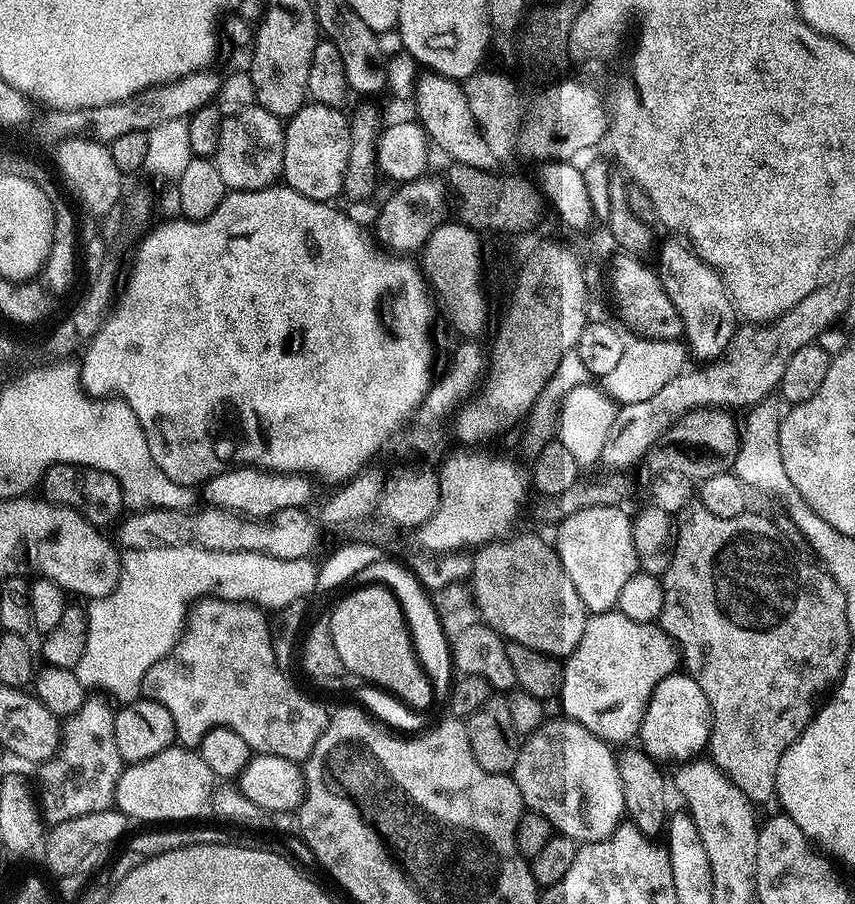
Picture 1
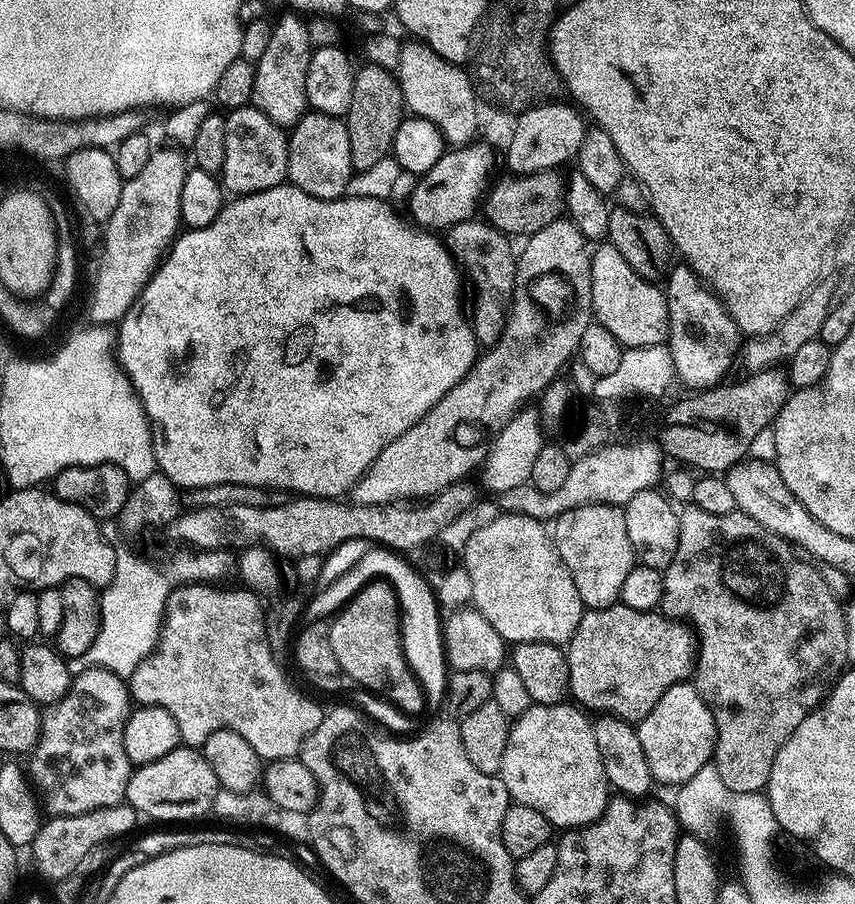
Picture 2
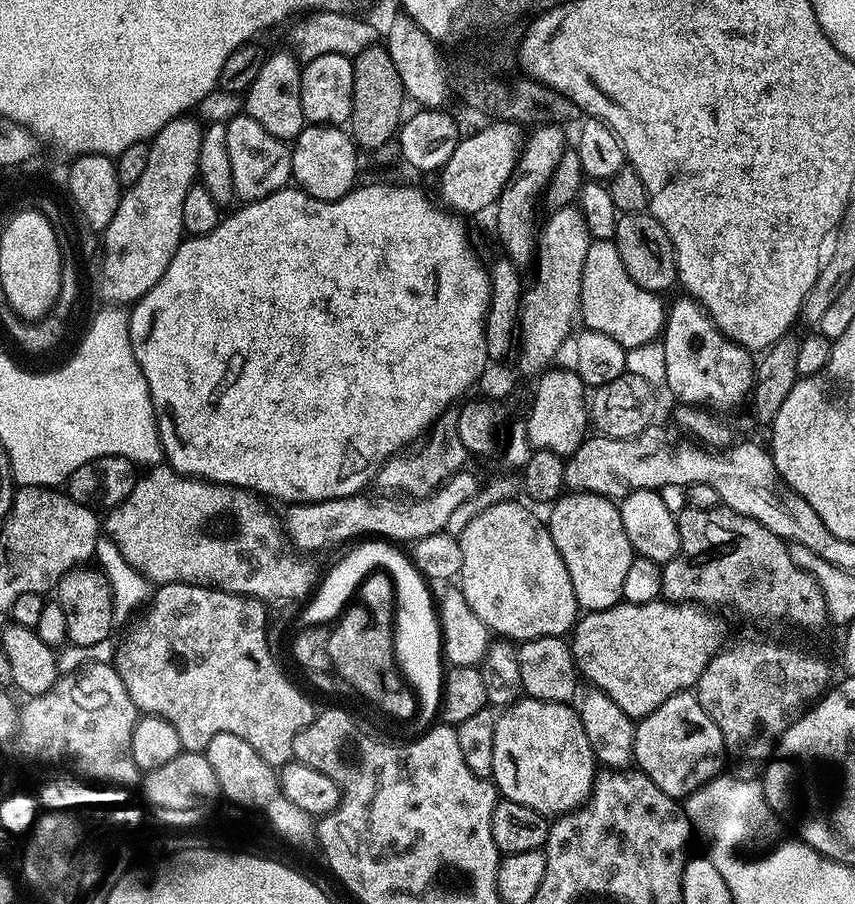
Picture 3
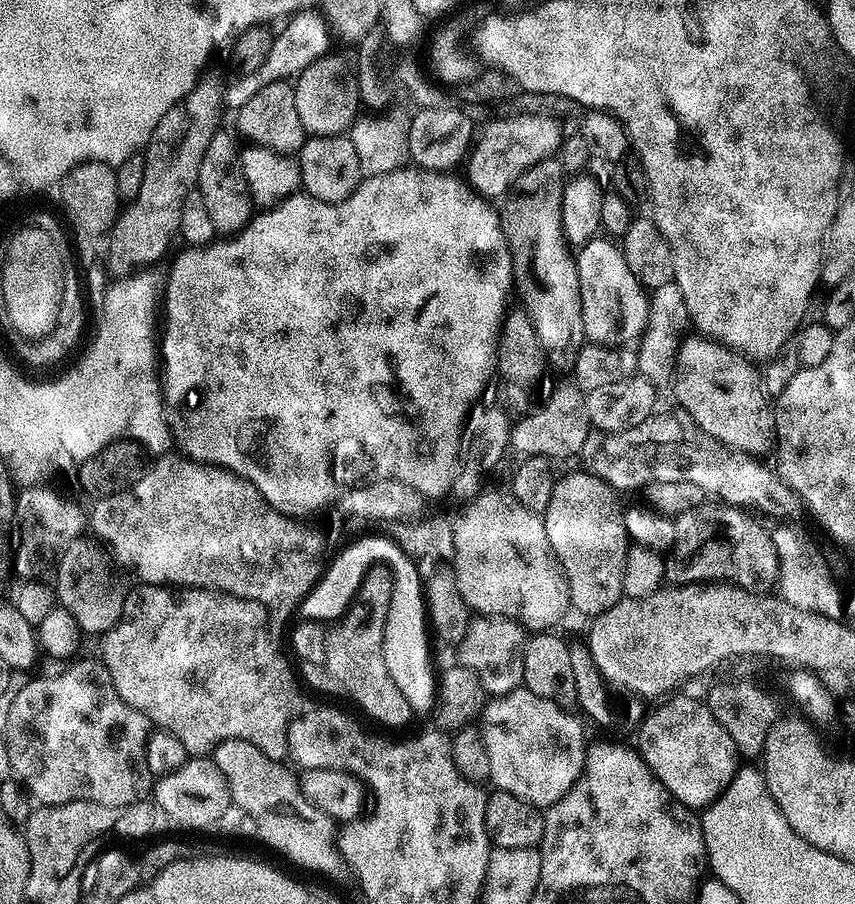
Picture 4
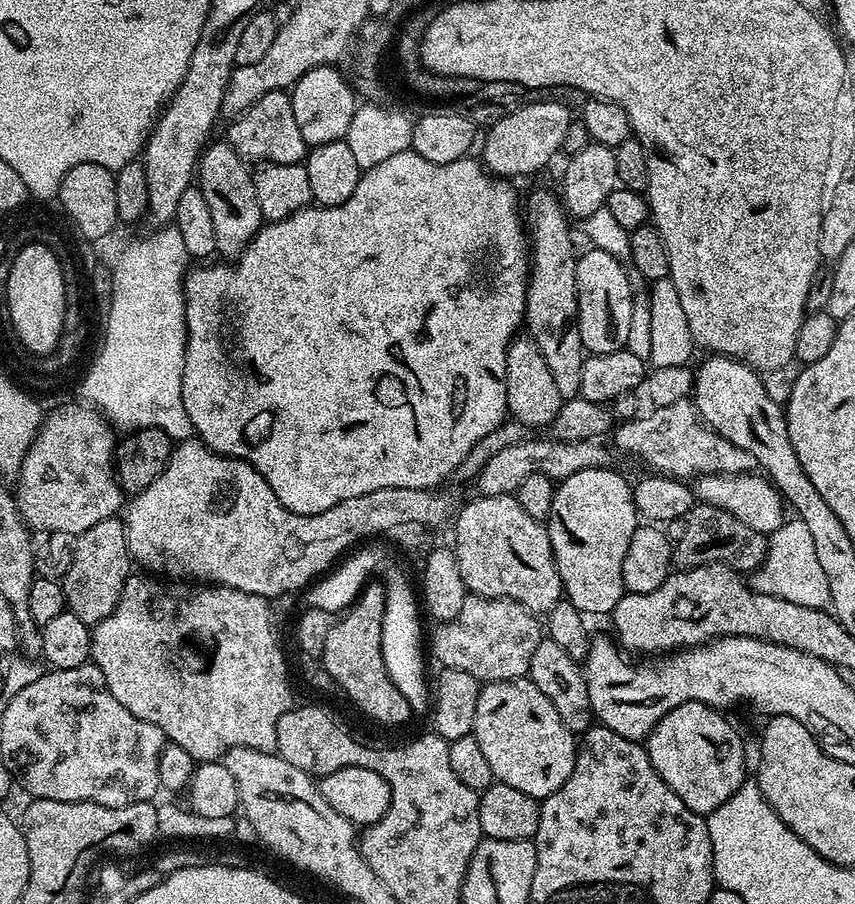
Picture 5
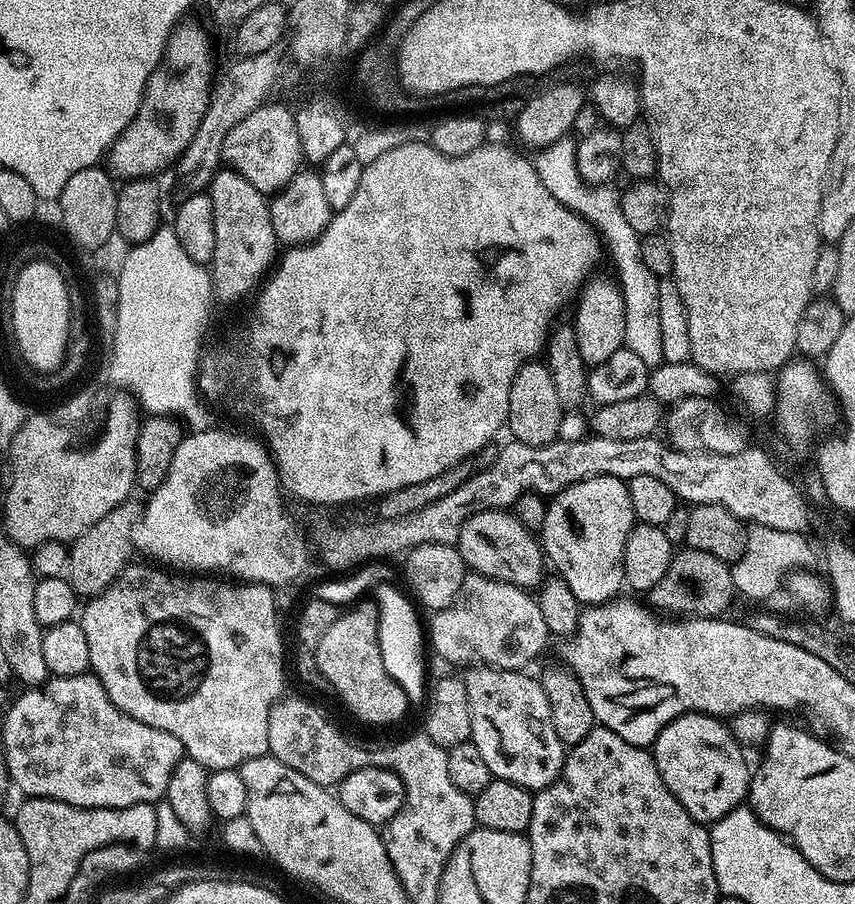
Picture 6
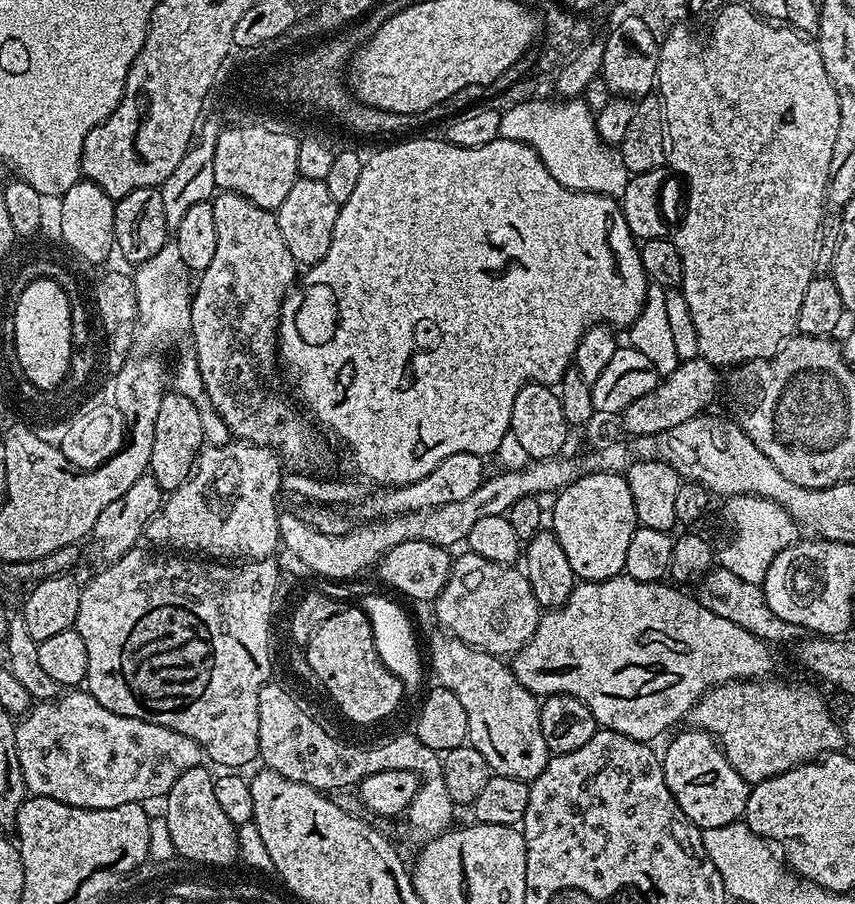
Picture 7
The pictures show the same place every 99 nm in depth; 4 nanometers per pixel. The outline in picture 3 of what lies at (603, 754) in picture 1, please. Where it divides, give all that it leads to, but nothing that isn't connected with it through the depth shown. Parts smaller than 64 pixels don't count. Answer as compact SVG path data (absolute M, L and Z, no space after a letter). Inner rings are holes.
M521 698L497 715L494 770L490 779L503 799L522 802L522 806L530 806L530 810L538 810L543 816L559 818L588 803L597 775L598 761L592 752L590 738L586 738L586 730L582 730L582 722L571 703Z

